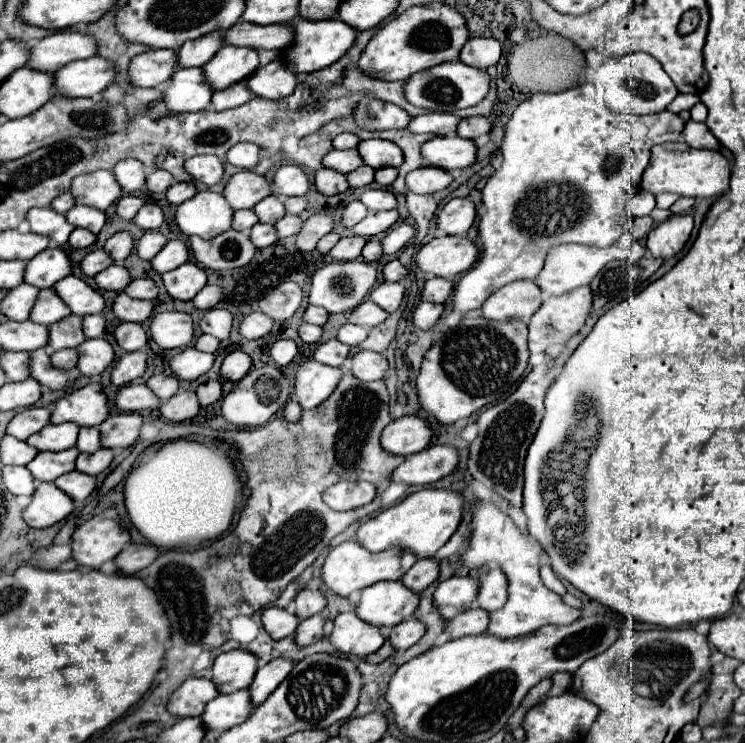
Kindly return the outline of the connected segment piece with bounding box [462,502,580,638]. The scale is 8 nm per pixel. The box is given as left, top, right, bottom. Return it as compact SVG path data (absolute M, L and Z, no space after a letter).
M478 502L472 510L472 538L462 554L462 564L468 568L478 566L494 566L496 562L508 576L510 588L508 588L508 604L506 608L500 608L490 614L490 626L488 632L498 638L516 638L530 632L536 632L538 628L546 624L572 624L580 618L580 610L564 604L562 596L548 590L538 574L540 568L540 556L542 556L540 544L536 540L530 540L528 536L520 534L520 530L514 526L514 522L500 512L496 506L488 502Z

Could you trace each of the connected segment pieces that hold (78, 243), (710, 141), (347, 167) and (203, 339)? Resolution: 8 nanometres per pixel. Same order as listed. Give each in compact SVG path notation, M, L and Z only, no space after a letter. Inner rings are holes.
M76 228L76 230L70 234L68 244L70 244L72 248L88 248L90 244L94 244L94 240L96 240L96 236L94 236L92 232L88 232L88 230L84 230L84 228Z
M688 120L682 130L682 140L692 148L712 148L712 150L720 148L720 142L714 140L712 132L708 130L708 126L704 122Z
M350 148L350 150L332 150L324 156L322 160L322 166L328 166L328 168L334 168L338 172L352 172L354 168L360 168L364 166L364 160L360 156L360 152L356 148Z
M202 334L200 338L196 338L196 348L202 352L216 352L218 346L220 346L220 340L216 340L214 336Z

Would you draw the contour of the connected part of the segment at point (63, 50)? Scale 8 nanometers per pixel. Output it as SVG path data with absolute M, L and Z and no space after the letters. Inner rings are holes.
M56 32L30 48L30 68L54 74L72 60L96 56L96 38L82 32Z

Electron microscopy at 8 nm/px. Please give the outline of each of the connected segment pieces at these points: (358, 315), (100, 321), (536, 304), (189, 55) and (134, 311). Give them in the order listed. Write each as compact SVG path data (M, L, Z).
M372 300L362 302L362 304L360 304L358 308L354 308L352 314L350 314L350 322L352 322L352 324L360 324L360 326L364 326L364 328L378 326L378 324L382 324L386 318L388 318L388 312L382 310L380 306L376 306L376 304L372 304Z
M102 314L84 316L84 334L86 338L100 338L106 332L106 318Z
M516 280L500 290L496 290L484 304L482 314L490 320L524 320L528 322L532 314L540 308L542 296L534 280Z
M218 30L206 36L200 36L196 40L190 40L178 50L178 64L184 68L204 66L224 44L226 44L224 36Z
M118 294L112 310L122 322L144 322L154 312L154 300L136 300L128 294Z

